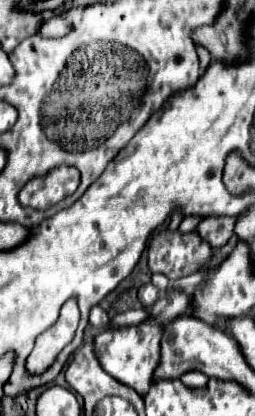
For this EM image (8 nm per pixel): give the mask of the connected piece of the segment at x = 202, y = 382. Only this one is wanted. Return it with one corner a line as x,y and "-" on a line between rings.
189,371
185,375
181,375
181,381
187,385
187,387
193,387
193,389
201,389
207,385
207,377
199,371

